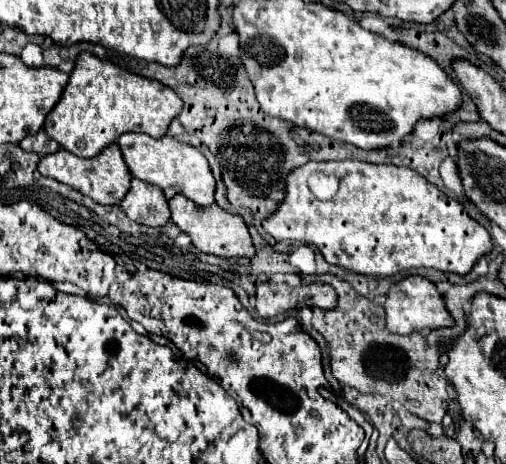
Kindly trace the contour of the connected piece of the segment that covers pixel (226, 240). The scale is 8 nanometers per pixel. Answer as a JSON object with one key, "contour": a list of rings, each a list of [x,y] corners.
{"contour":[[[176,195],[168,201],[170,205],[170,213],[172,213],[172,223],[186,235],[190,235],[192,245],[202,251],[202,253],[210,253],[216,257],[252,257],[254,255],[254,247],[252,247],[252,239],[248,233],[246,223],[242,221],[240,215],[232,215],[224,209],[220,209],[216,203],[210,207],[196,207],[196,203],[192,203],[190,199],[186,199],[184,195]]]}

